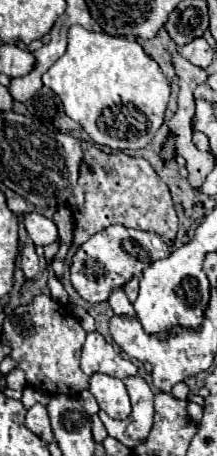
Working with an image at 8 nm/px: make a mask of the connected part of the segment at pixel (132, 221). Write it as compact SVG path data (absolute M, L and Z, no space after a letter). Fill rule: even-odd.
M83 141L81 145L85 157L81 163L79 183L67 199L67 205L75 219L73 241L81 245L97 231L113 223L121 223L131 229L157 233L167 245L171 245L177 233L177 213L167 183L161 181L161 177L153 171L149 161L125 155L123 151L105 153L91 141Z

